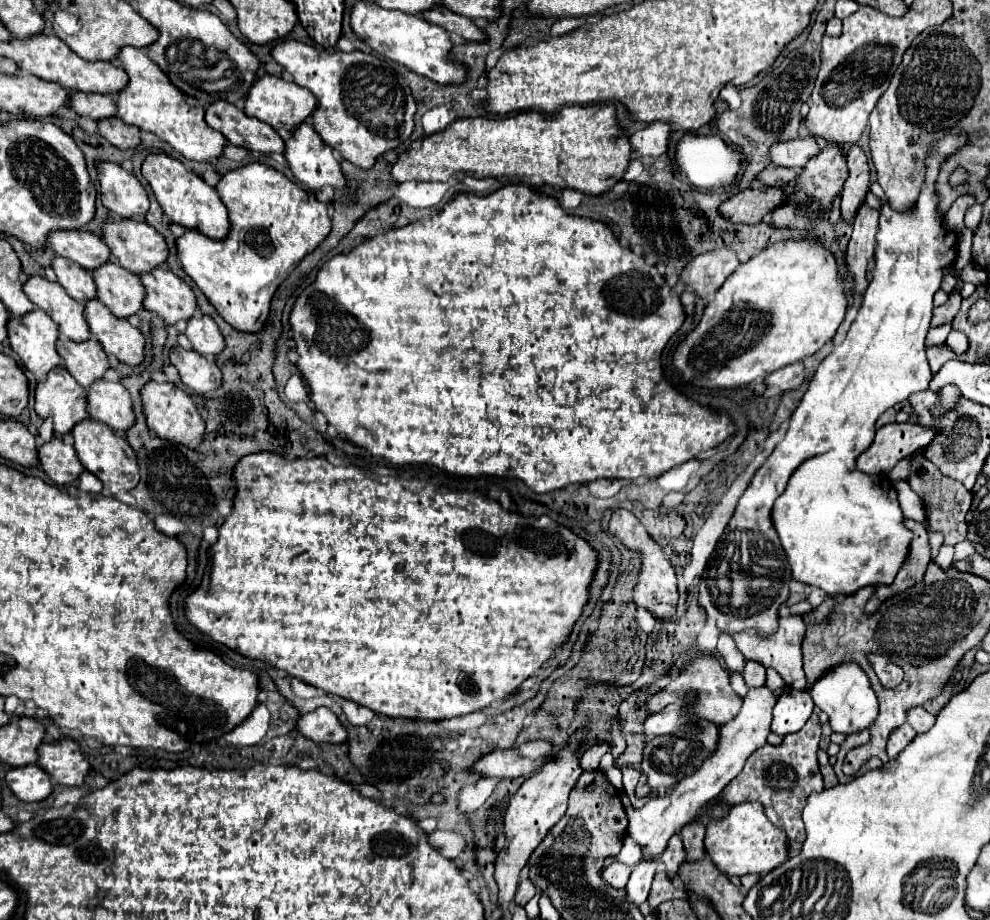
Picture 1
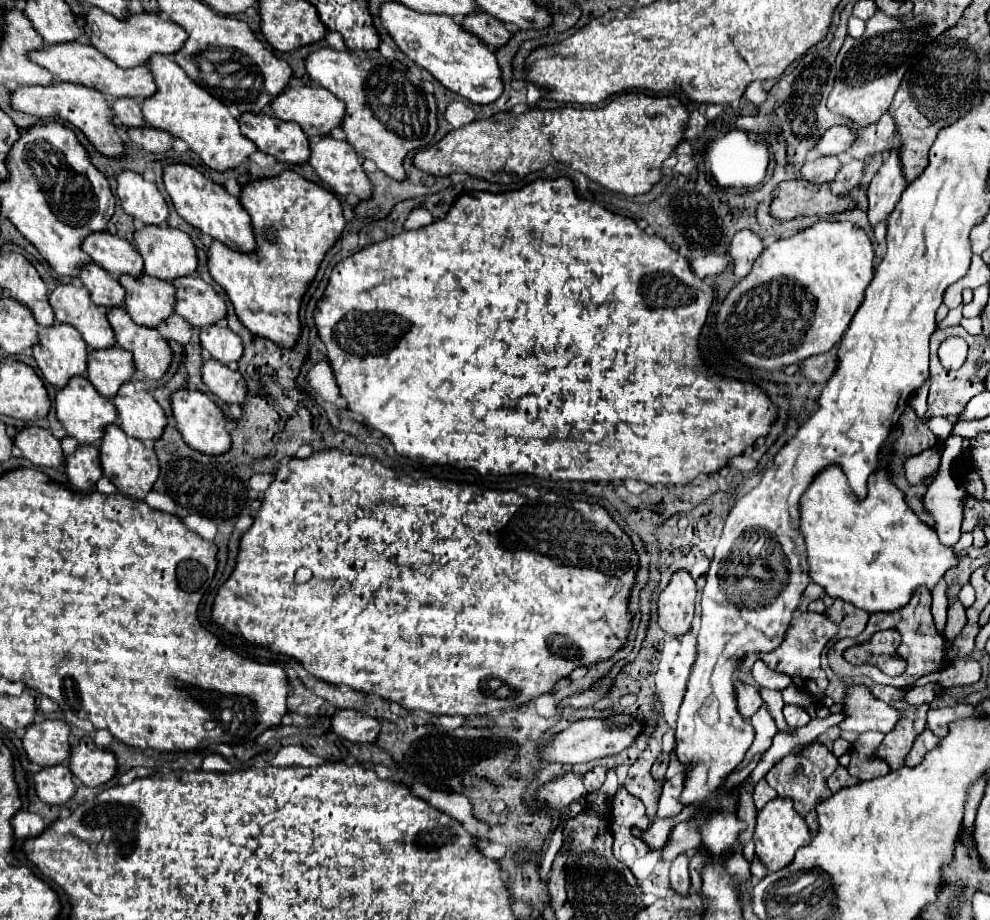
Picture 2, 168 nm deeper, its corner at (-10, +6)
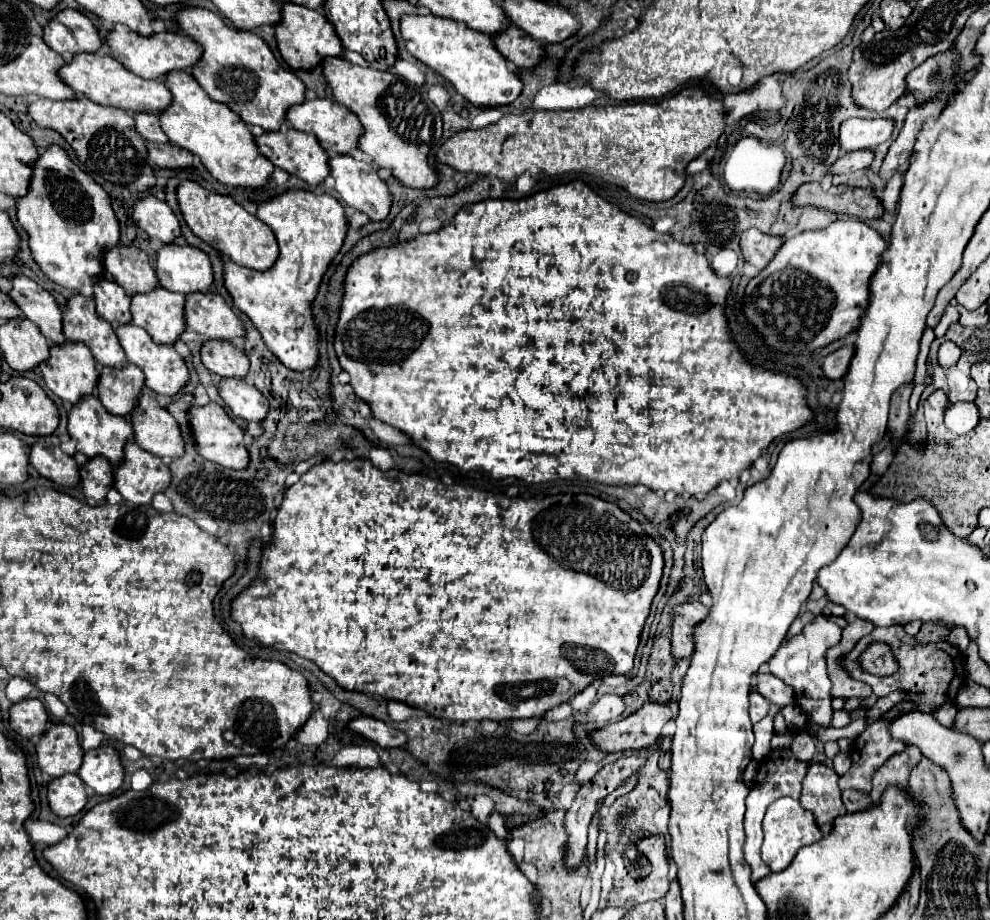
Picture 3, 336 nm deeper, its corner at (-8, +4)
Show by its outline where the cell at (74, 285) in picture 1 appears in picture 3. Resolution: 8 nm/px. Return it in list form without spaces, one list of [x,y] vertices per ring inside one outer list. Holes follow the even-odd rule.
[[[101,278],[95,284],[95,304],[97,304],[97,314],[109,324],[119,326],[131,322],[131,312],[129,312],[131,296],[127,296],[127,292],[117,282]]]

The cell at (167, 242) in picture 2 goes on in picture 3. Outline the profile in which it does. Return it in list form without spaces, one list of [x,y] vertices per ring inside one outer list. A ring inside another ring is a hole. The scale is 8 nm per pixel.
[[[165,244],[157,252],[157,276],[163,288],[185,296],[193,292],[211,292],[213,286],[211,260],[193,246]]]

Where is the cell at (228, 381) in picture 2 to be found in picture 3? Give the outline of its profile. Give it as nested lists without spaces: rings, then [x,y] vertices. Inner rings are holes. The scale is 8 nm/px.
[[[221,380],[219,394],[231,412],[247,422],[263,422],[269,412],[267,398],[245,380]]]

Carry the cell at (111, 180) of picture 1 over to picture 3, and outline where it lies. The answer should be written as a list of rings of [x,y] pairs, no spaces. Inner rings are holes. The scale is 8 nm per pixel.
[[[147,196],[135,204],[133,220],[149,234],[149,238],[157,238],[163,244],[173,244],[181,236],[177,216],[165,202],[157,200],[155,196]]]

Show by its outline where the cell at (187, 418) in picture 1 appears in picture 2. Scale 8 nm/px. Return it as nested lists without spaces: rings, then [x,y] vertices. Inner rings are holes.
[[[183,386],[171,394],[171,410],[173,410],[177,430],[181,432],[183,440],[191,448],[203,454],[215,454],[215,456],[231,448],[231,438],[229,438],[229,432],[225,430],[225,414],[207,394],[199,390],[189,390]]]

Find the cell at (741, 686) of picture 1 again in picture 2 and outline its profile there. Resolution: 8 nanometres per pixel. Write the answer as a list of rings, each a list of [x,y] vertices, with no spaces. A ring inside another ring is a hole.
[[[761,688],[760,695],[763,701],[767,704],[769,712],[771,712],[771,716],[775,718],[775,722],[777,722],[779,730],[791,730],[791,728],[787,726],[787,723],[783,717],[783,698],[781,693],[779,691]]]

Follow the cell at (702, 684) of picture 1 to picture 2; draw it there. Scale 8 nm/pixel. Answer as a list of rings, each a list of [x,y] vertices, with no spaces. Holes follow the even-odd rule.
[[[735,680],[735,698],[737,698],[739,714],[743,718],[749,718],[751,714],[755,714],[755,710],[763,704],[757,688],[751,684],[743,684],[739,680]]]

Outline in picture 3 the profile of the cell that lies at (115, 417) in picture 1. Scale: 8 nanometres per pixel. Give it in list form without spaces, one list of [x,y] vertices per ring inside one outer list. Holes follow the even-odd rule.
[[[151,394],[141,396],[139,408],[135,408],[131,416],[135,442],[143,450],[161,458],[179,458],[185,454],[185,442],[177,420],[161,408]]]

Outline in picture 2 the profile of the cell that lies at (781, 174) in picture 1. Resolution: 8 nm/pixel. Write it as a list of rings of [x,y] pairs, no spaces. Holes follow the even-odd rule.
[[[821,156],[817,160],[805,162],[799,170],[799,176],[813,184],[823,184],[823,182],[831,182],[839,168],[841,168],[841,164],[839,164],[837,156]]]

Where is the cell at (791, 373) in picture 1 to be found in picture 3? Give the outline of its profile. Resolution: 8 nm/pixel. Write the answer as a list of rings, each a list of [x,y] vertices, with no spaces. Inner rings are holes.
[[[851,344],[851,346],[843,346],[843,348],[839,348],[837,352],[829,354],[829,356],[825,358],[825,362],[823,362],[823,372],[825,372],[825,376],[831,378],[831,380],[843,378],[845,372],[849,370],[849,364],[851,364],[853,354],[855,354],[855,346],[853,346],[853,344]]]

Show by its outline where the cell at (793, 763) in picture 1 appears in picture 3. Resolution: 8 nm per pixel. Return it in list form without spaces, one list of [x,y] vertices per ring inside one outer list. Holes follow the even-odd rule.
[[[811,764],[803,780],[801,806],[813,812],[825,836],[833,830],[833,820],[847,814],[841,802],[841,790],[837,786],[837,780],[839,776],[835,774],[835,770],[821,764]]]

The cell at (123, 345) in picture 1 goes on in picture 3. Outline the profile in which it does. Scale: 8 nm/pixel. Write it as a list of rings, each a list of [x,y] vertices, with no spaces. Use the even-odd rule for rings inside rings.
[[[123,324],[117,328],[117,338],[121,348],[125,350],[125,356],[131,364],[139,366],[145,374],[145,386],[153,390],[155,394],[165,394],[165,396],[175,396],[187,382],[189,382],[189,368],[185,360],[175,352],[175,348],[169,346],[159,346],[153,344],[149,334],[133,324]]]

